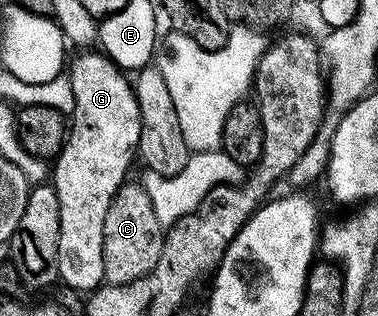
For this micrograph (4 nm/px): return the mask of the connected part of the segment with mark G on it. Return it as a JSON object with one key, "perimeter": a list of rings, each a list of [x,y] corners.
{"perimeter":[[[83,50],[78,55],[69,64],[75,111],[63,149],[53,161],[53,183],[57,202],[61,202],[59,280],[90,294],[104,283],[105,214],[109,214],[117,190],[128,179],[131,156],[133,160],[139,147],[141,114],[132,81],[123,77],[126,75],[106,54]]]}

